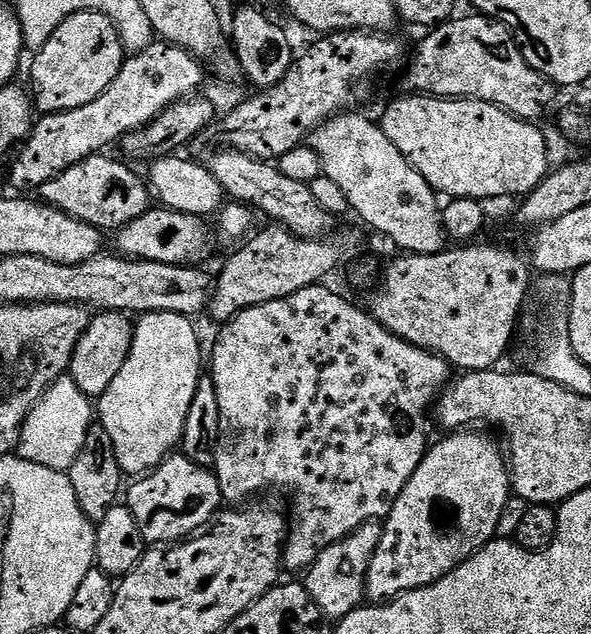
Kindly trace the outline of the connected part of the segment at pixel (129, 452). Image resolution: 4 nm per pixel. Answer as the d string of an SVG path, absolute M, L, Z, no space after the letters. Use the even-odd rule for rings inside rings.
M149 313L138 316L135 336L129 357L121 365L121 373L113 377L113 385L97 399L97 419L113 440L113 453L124 476L142 477L148 471L162 465L163 460L180 446L185 417L189 417L189 405L193 405L193 393L201 378L199 366L204 366L205 351L199 348L199 335L190 318L177 313Z

